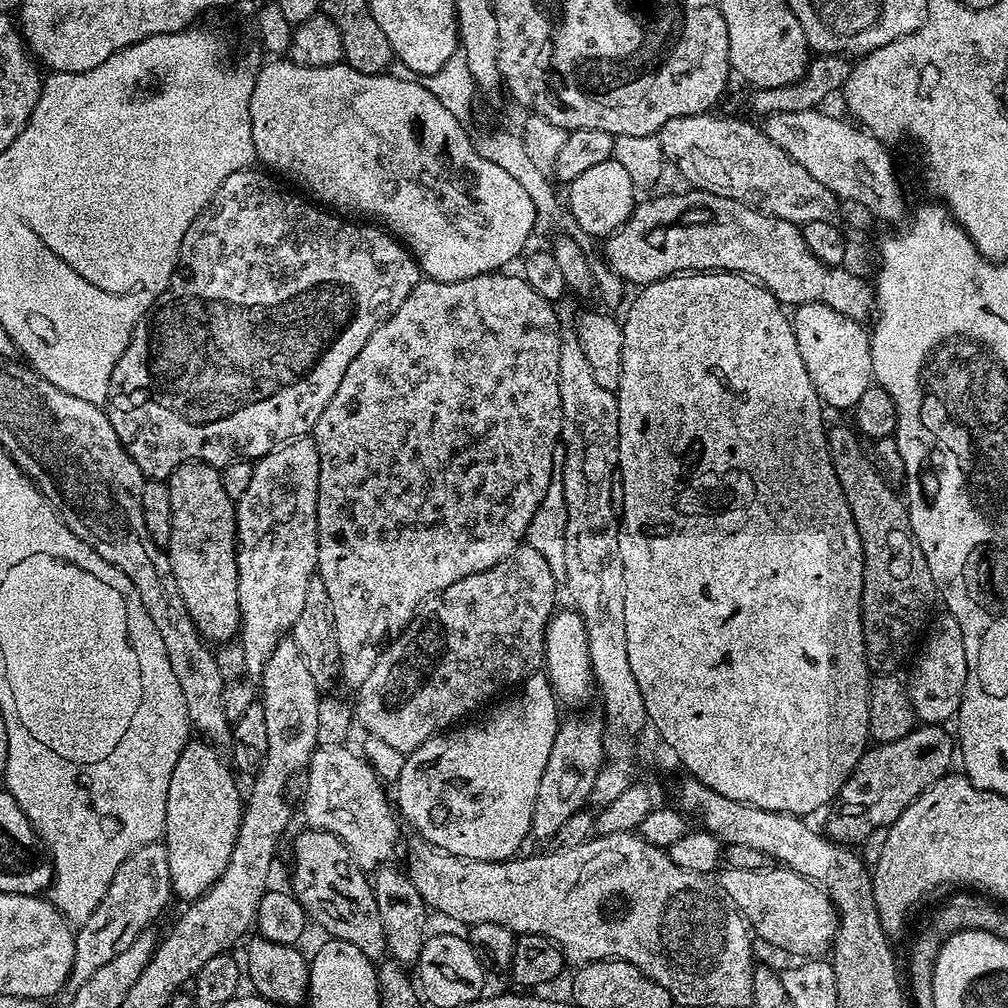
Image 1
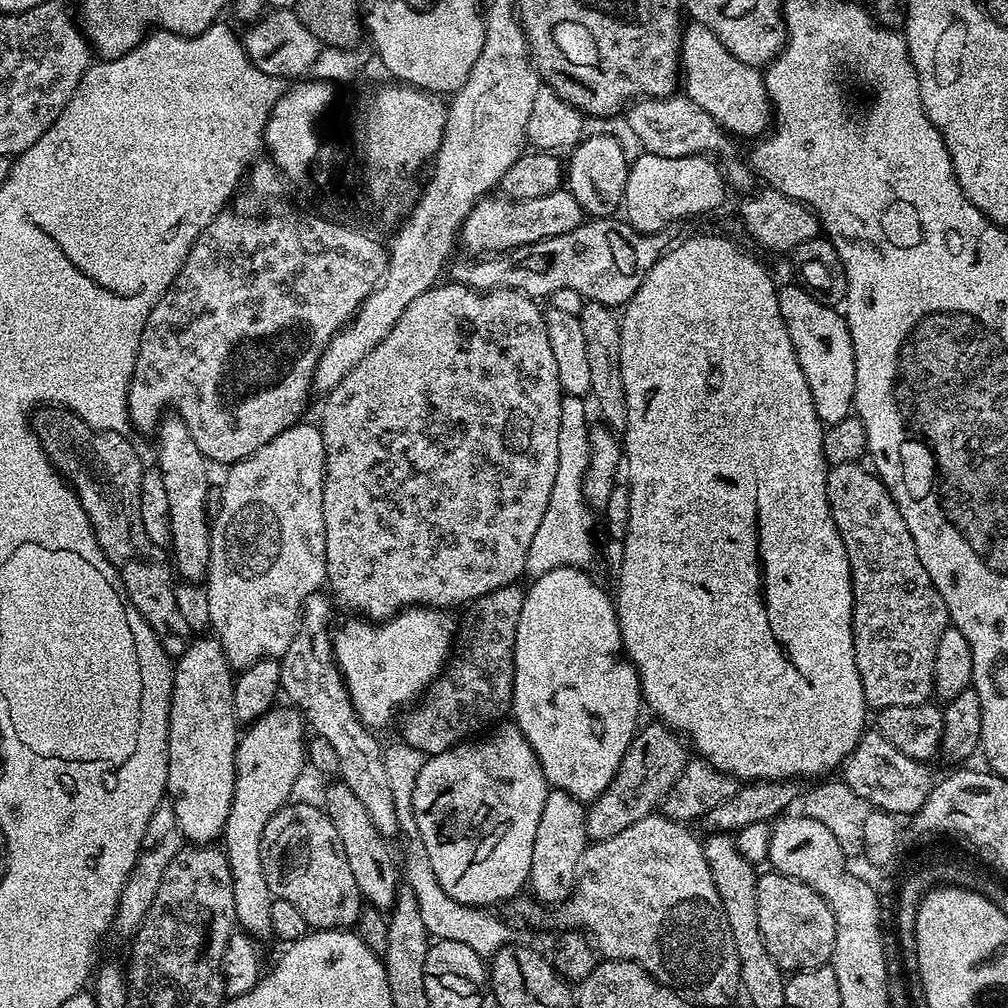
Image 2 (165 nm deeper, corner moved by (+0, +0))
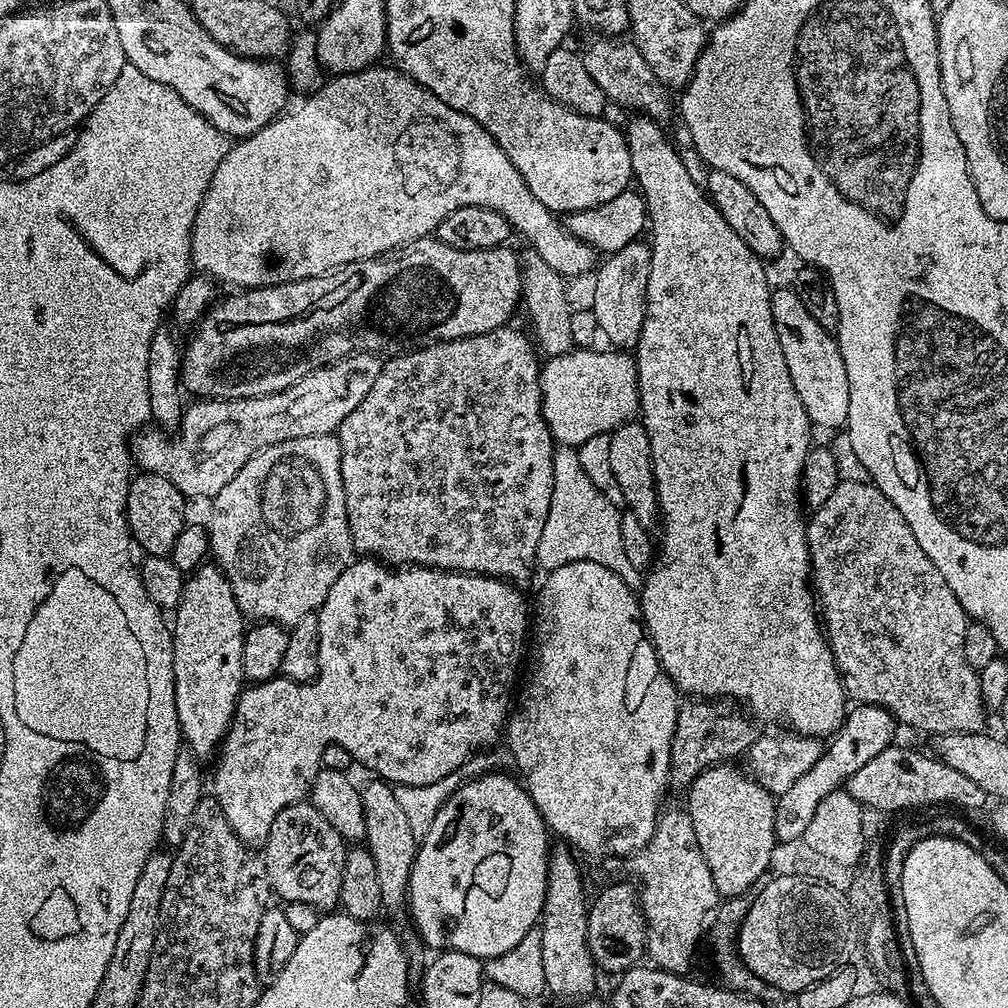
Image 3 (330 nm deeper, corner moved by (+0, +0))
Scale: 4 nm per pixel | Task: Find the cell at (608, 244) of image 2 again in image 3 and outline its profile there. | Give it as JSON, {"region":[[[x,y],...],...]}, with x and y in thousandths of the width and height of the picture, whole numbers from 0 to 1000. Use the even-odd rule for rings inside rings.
{"region":[[[420,234],[417,238],[412,238],[406,242],[401,242],[397,246],[392,246],[386,250],[380,250],[378,254],[372,254],[366,258],[356,258],[350,262],[342,262],[340,266],[334,266],[332,270],[325,271],[324,274],[313,274],[312,276],[304,276],[303,278],[297,278],[296,280],[288,280],[287,282],[273,282],[267,286],[247,286],[245,288],[235,289],[235,294],[226,294],[222,299],[219,297],[217,300],[211,301],[210,305],[202,311],[202,314],[196,318],[193,322],[192,328],[194,330],[190,333],[190,338],[188,339],[187,345],[182,346],[181,356],[179,358],[179,380],[186,392],[190,395],[209,395],[211,397],[235,397],[236,395],[252,395],[253,393],[263,393],[264,391],[272,391],[273,389],[279,389],[284,387],[288,383],[292,383],[292,379],[296,379],[300,375],[304,375],[312,367],[321,365],[324,361],[333,361],[336,357],[342,357],[344,353],[348,353],[350,349],[372,349],[374,351],[396,351],[402,347],[408,347],[410,345],[416,345],[422,341],[436,341],[438,337],[457,337],[463,333],[473,333],[474,331],[482,331],[486,327],[491,325],[501,324],[505,320],[504,317],[508,313],[508,309],[514,306],[514,303],[518,298],[518,263],[516,255],[510,249],[507,250],[507,245],[497,244],[494,246],[487,246],[486,248],[460,248],[451,247],[450,244],[439,242],[438,239],[429,234]]]}

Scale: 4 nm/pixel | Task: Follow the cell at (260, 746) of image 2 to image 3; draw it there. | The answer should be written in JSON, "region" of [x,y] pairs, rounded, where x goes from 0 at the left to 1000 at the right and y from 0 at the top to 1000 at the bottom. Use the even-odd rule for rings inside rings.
{"region":[[[353,554],[349,559],[343,562],[343,565],[339,565],[339,569],[335,569],[335,577],[331,577],[331,581],[327,581],[327,585],[323,589],[323,593],[319,596],[313,607],[315,613],[315,637],[317,638],[317,668],[305,679],[297,679],[294,675],[283,675],[275,673],[273,675],[261,675],[258,679],[250,679],[243,682],[238,688],[234,703],[230,709],[230,719],[226,722],[226,727],[222,729],[222,736],[216,743],[216,753],[214,758],[214,771],[209,771],[208,782],[214,791],[214,795],[220,800],[220,808],[224,808],[224,815],[228,815],[228,823],[232,823],[232,827],[236,827],[236,831],[244,838],[245,841],[251,843],[261,842],[262,836],[268,831],[269,819],[272,812],[290,797],[301,795],[303,791],[309,787],[312,772],[317,766],[319,761],[319,744],[323,744],[325,738],[334,738],[335,740],[343,740],[343,744],[349,749],[350,755],[354,759],[362,758],[376,773],[385,775],[390,780],[423,780],[430,778],[437,772],[441,772],[448,765],[453,765],[459,757],[469,747],[475,747],[477,744],[483,744],[492,733],[497,733],[498,727],[502,722],[502,715],[506,709],[506,699],[510,694],[510,684],[513,682],[512,670],[516,667],[516,654],[520,651],[520,634],[526,631],[526,599],[520,596],[520,591],[513,580],[503,576],[495,575],[492,571],[474,571],[470,567],[446,567],[439,563],[418,563],[416,562],[386,562],[372,554]]]}

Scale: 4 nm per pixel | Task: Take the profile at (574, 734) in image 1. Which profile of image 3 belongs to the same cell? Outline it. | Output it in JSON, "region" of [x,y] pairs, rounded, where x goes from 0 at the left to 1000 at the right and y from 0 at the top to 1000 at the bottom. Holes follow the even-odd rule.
{"region":[[[563,839],[549,840],[544,850],[544,874],[540,891],[540,904],[534,914],[538,931],[538,962],[542,965],[542,981],[560,992],[570,994],[588,987],[593,961],[583,942],[581,915],[584,894],[579,893],[579,869]]]}

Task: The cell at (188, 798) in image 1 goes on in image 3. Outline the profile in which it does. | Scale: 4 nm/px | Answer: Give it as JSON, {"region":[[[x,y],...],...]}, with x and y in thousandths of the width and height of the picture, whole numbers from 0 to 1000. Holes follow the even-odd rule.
{"region":[[[210,558],[199,560],[193,567],[189,568],[189,570],[184,574],[183,588],[179,594],[178,601],[173,605],[173,611],[175,611],[175,619],[172,618],[170,620],[171,648],[173,649],[173,696],[177,704],[179,729],[185,741],[188,743],[198,755],[202,756],[205,755],[205,750],[213,751],[215,749],[218,739],[222,736],[222,729],[226,727],[226,722],[230,719],[230,709],[234,703],[234,697],[236,696],[238,688],[241,687],[244,682],[242,666],[240,665],[240,641],[242,640],[242,629],[244,626],[244,612],[242,608],[239,607],[236,597],[232,593],[232,585],[228,585],[228,577],[224,573],[224,569]]]}

